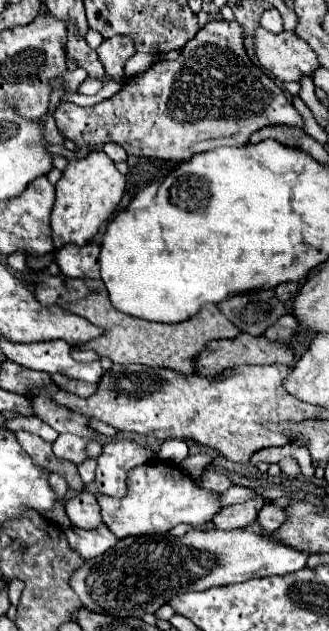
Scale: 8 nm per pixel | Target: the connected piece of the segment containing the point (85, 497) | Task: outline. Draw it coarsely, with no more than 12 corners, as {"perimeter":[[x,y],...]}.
{"perimeter":[[81,491],[65,503],[69,521],[81,529],[103,523],[97,499]]}

